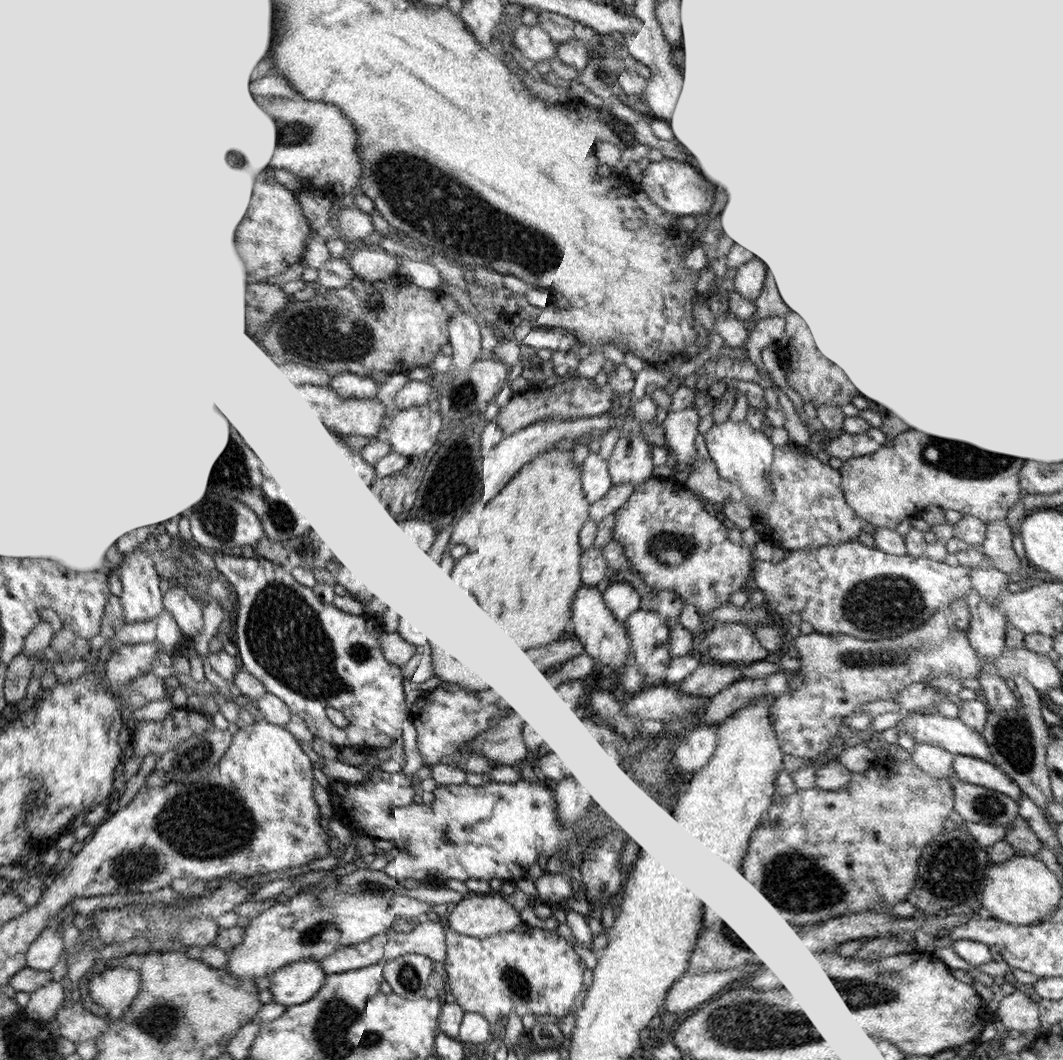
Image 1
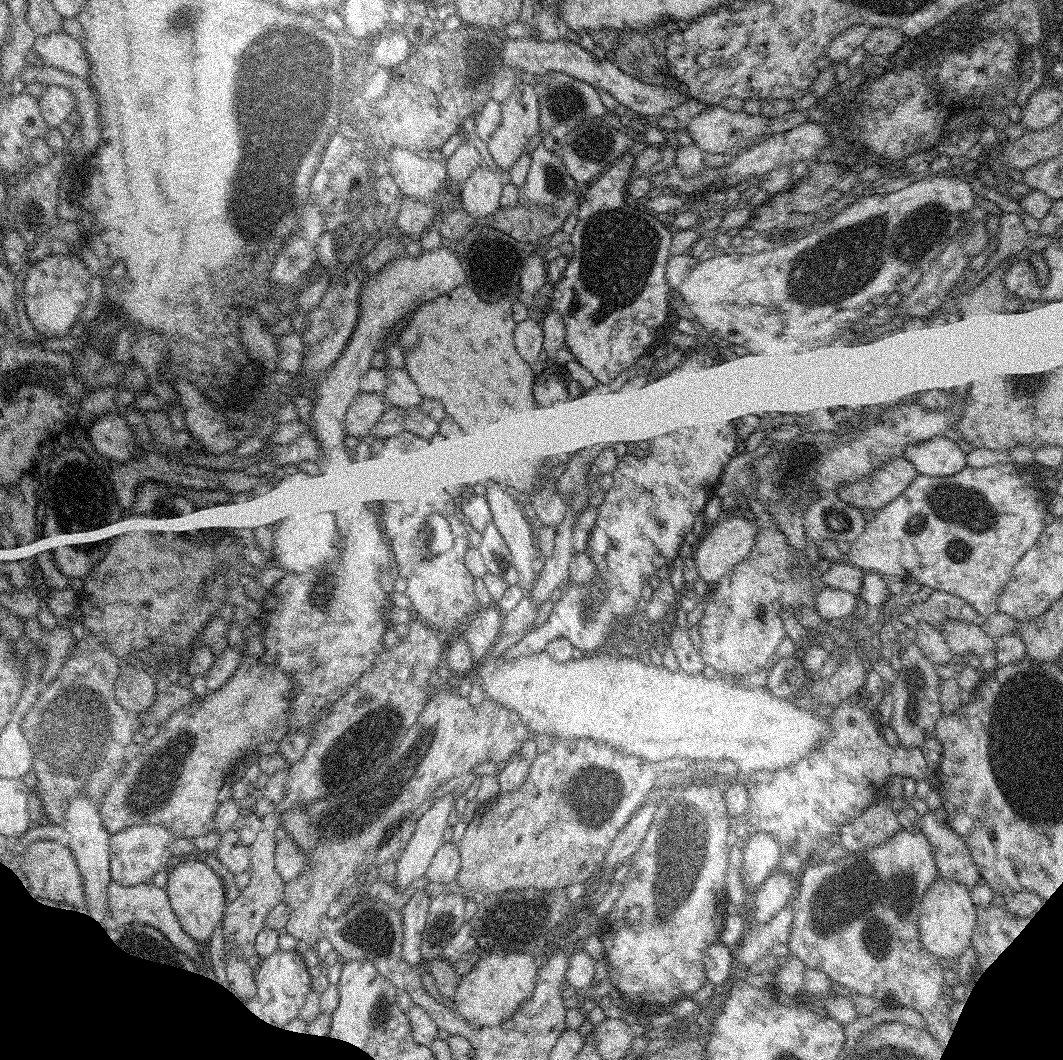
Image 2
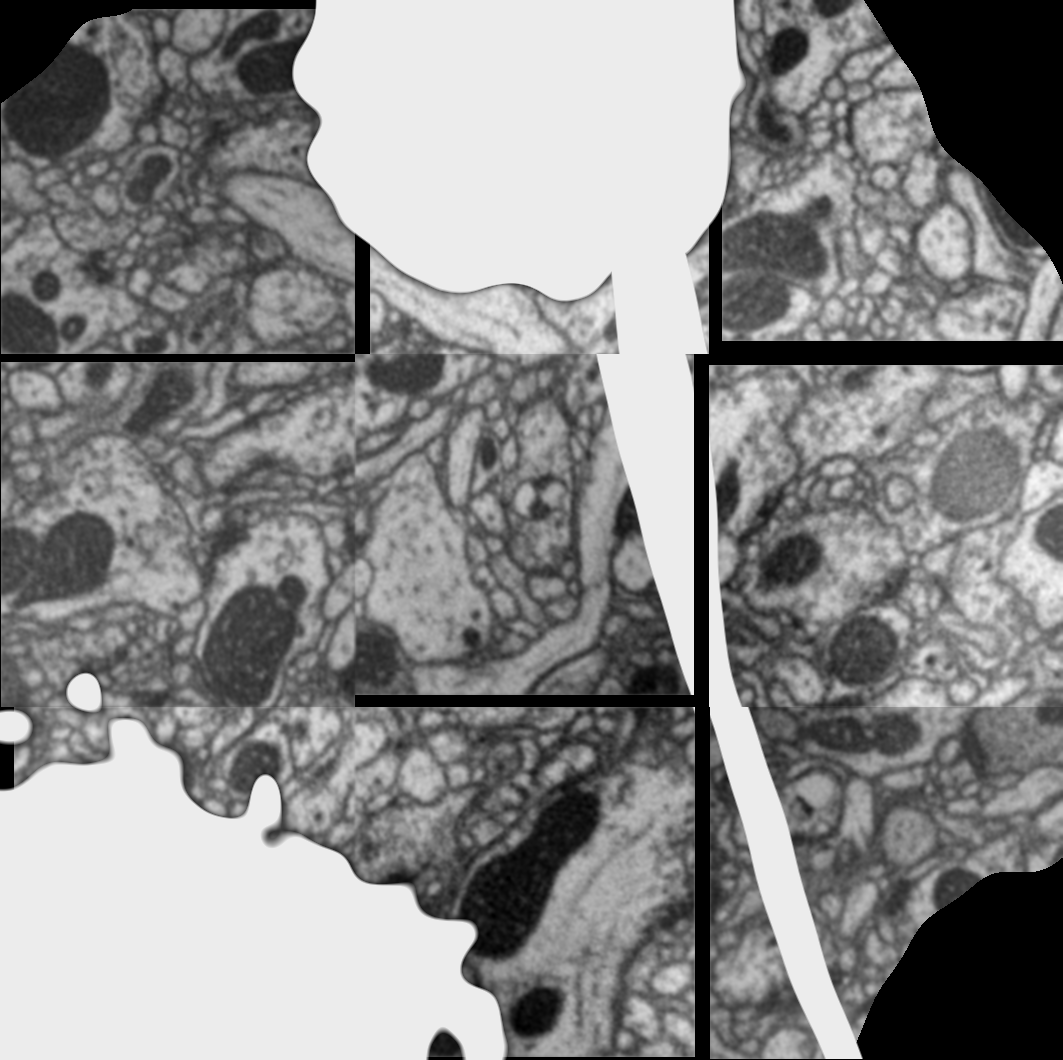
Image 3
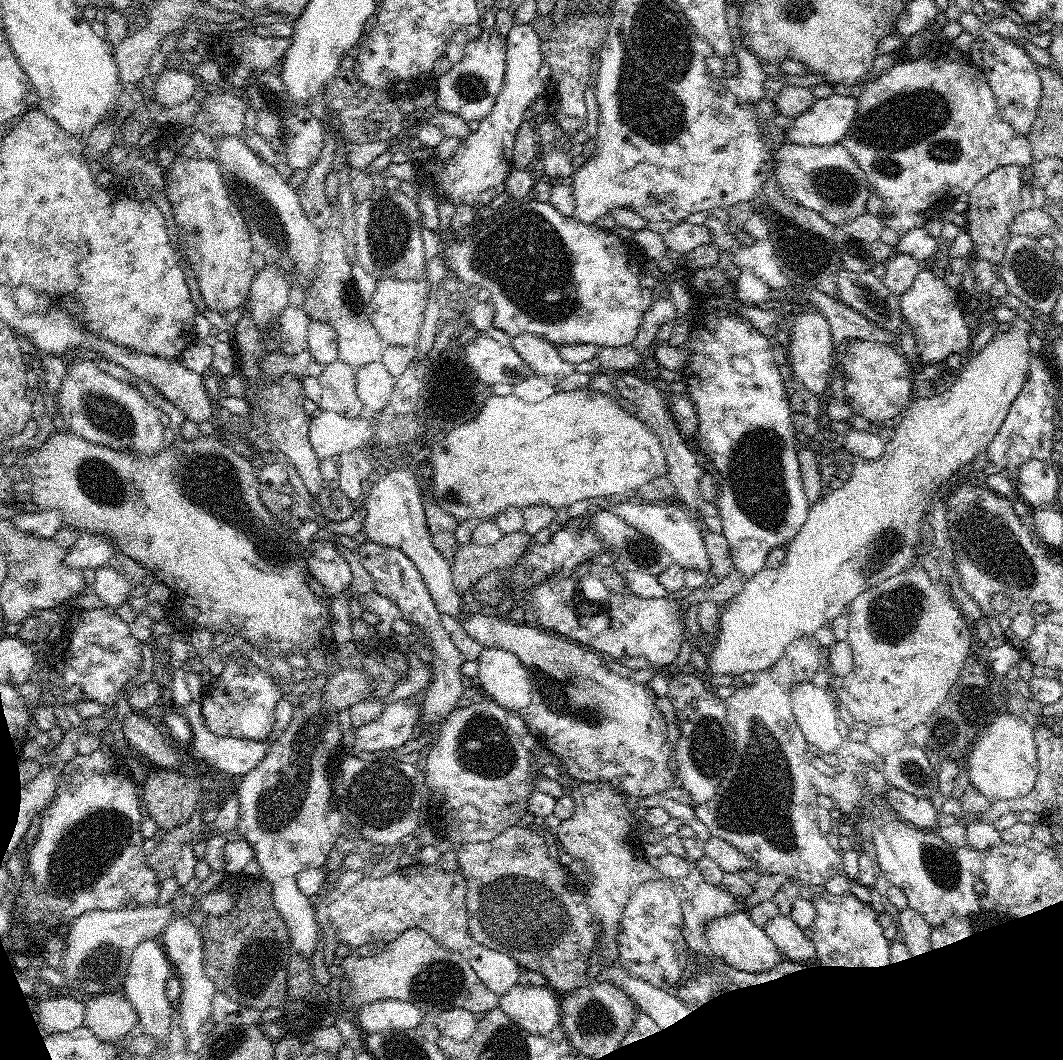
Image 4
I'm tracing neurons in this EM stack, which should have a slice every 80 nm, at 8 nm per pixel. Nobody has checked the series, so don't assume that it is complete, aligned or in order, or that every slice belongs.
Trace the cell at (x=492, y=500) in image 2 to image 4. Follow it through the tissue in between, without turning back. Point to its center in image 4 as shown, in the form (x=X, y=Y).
(x=669, y=525)

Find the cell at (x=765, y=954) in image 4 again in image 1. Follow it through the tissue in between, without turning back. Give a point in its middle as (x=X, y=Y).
(x=1053, y=542)

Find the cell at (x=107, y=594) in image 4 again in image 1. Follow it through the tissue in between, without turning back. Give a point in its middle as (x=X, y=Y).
(x=530, y=42)

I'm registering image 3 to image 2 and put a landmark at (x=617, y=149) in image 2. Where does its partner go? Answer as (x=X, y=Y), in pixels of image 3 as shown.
(x=225, y=753)

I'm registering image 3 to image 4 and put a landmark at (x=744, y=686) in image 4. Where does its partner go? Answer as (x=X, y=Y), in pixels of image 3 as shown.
(x=591, y=347)

